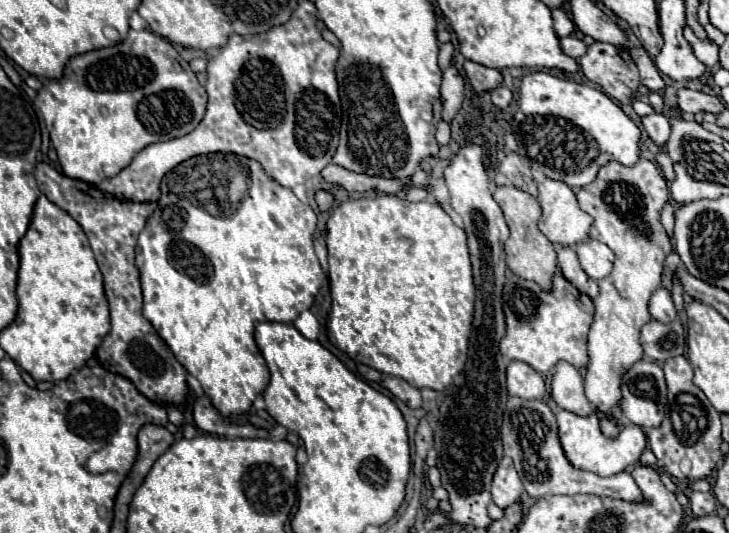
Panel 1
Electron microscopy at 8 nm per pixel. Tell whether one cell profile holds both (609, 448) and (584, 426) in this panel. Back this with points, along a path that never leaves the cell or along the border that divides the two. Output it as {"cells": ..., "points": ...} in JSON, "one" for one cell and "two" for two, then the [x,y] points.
{"cells":"one","points":[[593,430]]}

